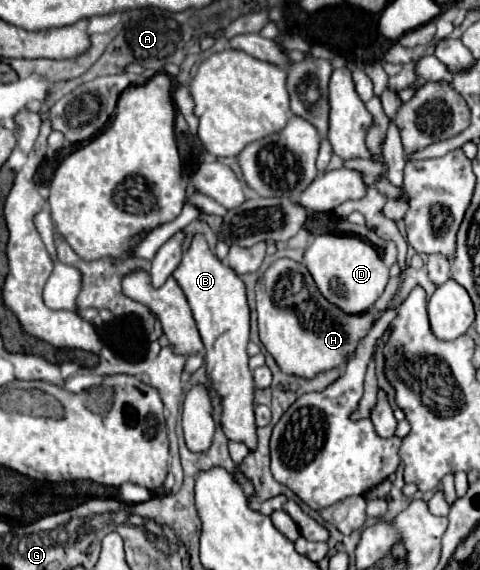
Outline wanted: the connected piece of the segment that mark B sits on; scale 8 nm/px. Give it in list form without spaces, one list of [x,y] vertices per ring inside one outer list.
[[[194,234],[188,250],[182,254],[180,266],[174,270],[174,280],[184,290],[194,320],[198,324],[202,342],[206,346],[206,370],[214,388],[224,398],[222,428],[230,440],[242,440],[250,450],[256,448],[254,426],[254,382],[248,368],[248,332],[250,332],[250,308],[246,300],[246,286],[242,278],[224,264],[208,246],[202,234]]]

